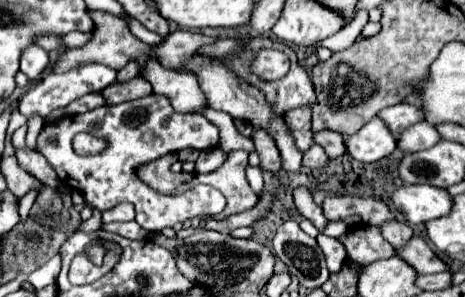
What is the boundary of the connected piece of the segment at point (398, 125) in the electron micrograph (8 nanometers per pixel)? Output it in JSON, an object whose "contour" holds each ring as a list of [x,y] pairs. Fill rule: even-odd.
{"contour":[[[398,103],[392,107],[386,107],[380,117],[388,123],[388,127],[392,129],[392,133],[398,137],[404,129],[412,127],[414,123],[424,121],[424,111],[420,107],[414,107],[410,103]]]}

